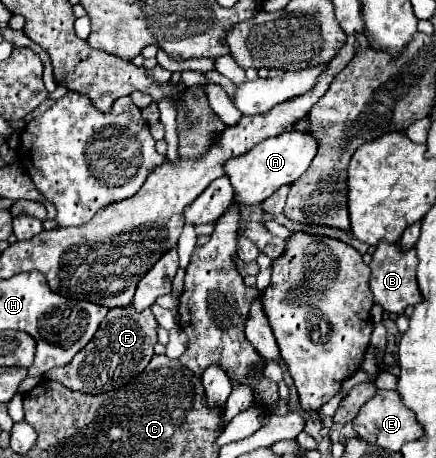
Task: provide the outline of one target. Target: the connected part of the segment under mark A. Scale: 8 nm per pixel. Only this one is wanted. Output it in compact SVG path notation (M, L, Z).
M292 131L282 133L276 137L266 139L264 143L258 143L252 151L230 159L224 163L224 171L234 187L234 199L238 205L258 205L264 199L268 199L278 187L290 185L296 181L310 165L310 161L316 155L316 139L308 133Z

